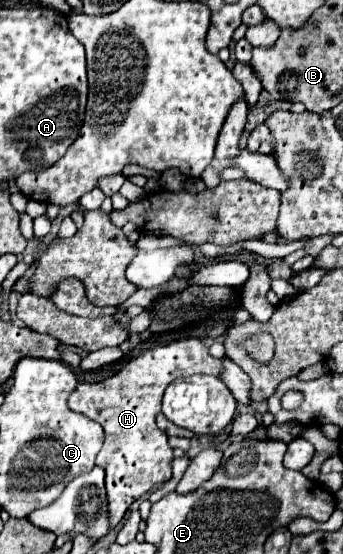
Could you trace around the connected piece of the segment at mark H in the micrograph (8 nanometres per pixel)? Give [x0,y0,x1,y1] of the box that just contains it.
[68,338,222,526]

